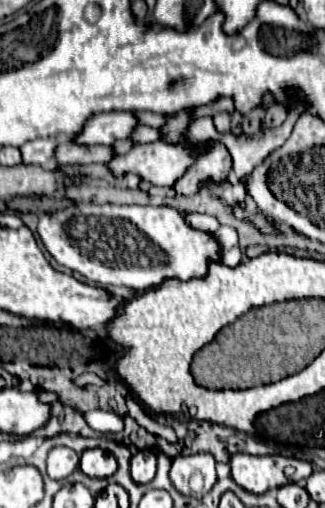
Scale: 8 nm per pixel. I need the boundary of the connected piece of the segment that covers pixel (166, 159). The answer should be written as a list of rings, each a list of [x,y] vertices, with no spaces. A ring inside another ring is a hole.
[[[181,140],[181,142],[155,142],[155,144],[137,144],[127,156],[117,154],[111,162],[109,168],[113,170],[115,176],[135,172],[143,180],[153,182],[155,186],[175,186],[177,180],[185,176],[185,172],[197,162],[197,158],[205,152],[209,152],[211,146],[209,142],[195,142],[195,140]]]

